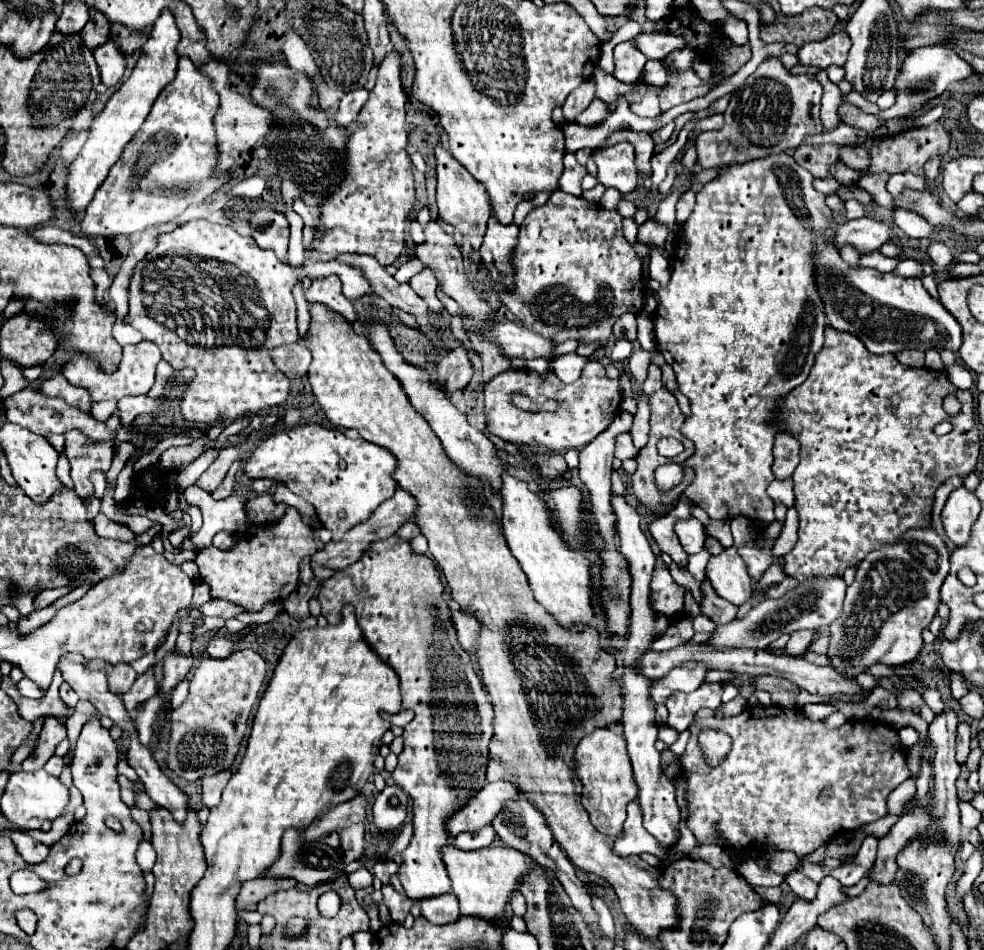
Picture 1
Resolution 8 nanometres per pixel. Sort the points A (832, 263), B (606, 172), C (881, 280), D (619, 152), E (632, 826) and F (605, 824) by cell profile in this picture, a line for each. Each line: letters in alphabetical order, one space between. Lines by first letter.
A C
B D
E
F

